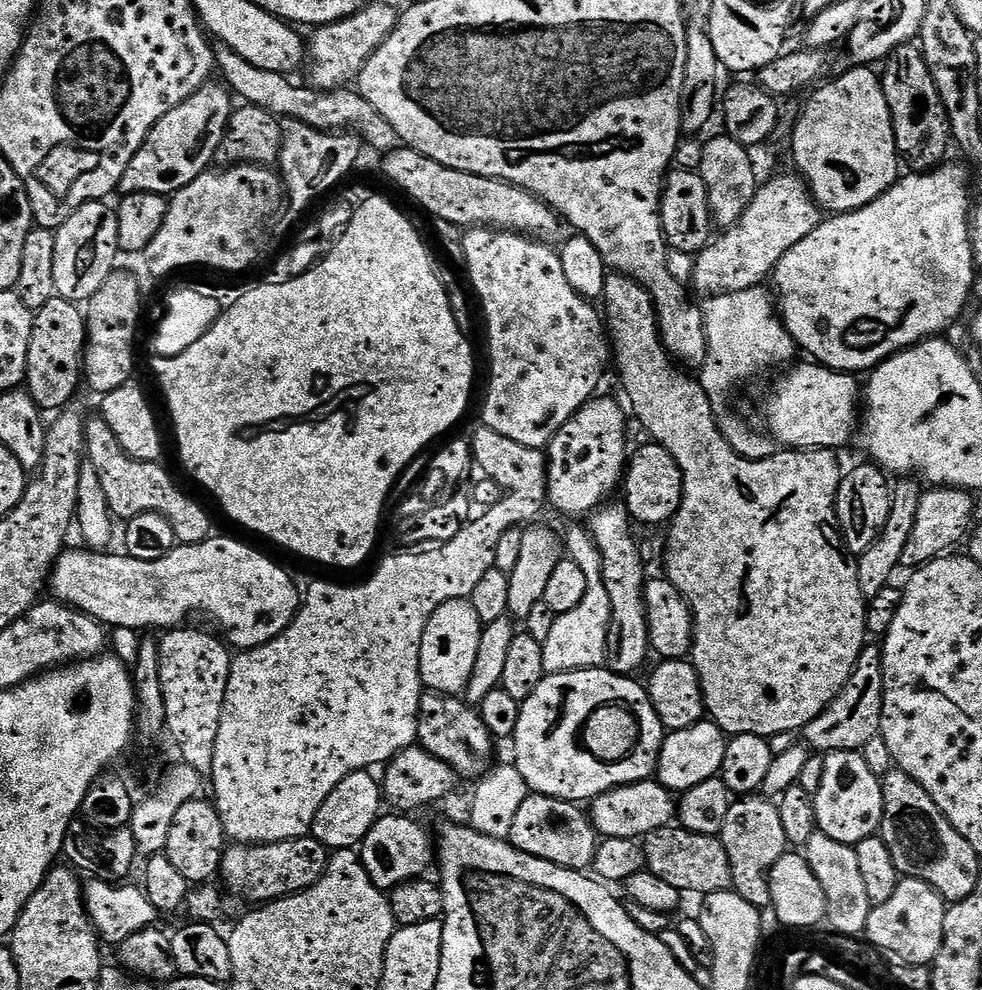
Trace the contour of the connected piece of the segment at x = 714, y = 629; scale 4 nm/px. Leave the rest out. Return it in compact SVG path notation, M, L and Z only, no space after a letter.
M610 274L610 275L609 275L609 276L608 276L608 277L607 277L607 278L606 278L606 282L605 282L605 283L604 283L604 295L603 295L603 297L602 297L602 316L603 316L603 319L604 319L604 320L605 320L605 321L606 321L606 332L607 332L607 335L608 335L608 336L609 336L609 337L610 337L610 352L611 352L611 355L612 355L612 356L613 356L613 357L614 357L614 368L615 368L615 364L616 364L616 368L617 368L617 370L618 370L618 371L620 371L620 384L621 384L621 386L622 386L622 387L624 387L624 392L625 392L625 394L626 394L626 395L628 395L628 404L629 404L629 405L628 405L628 404L627 404L627 407L628 407L628 408L629 408L629 409L630 409L630 412L631 412L631 408L630 408L630 407L632 407L632 412L633 412L633 414L634 414L634 415L636 415L636 416L637 416L637 418L638 418L638 419L640 419L640 424L641 424L641 426L642 426L642 427L644 427L644 428L645 428L645 430L646 430L646 431L648 431L648 432L649 432L649 434L650 434L650 435L652 435L652 436L649 436L649 437L651 437L651 439L652 439L652 440L653 440L653 441L655 441L655 443L657 443L657 444L660 444L660 445L662 445L662 447L664 447L664 448L665 448L665 449L666 449L666 450L670 450L670 454L671 454L671 455L672 455L672 457L673 457L673 458L674 458L674 462L678 462L678 470L682 470L682 478L683 478L683 479L684 479L684 493L683 493L683 494L682 494L682 502L681 502L681 503L680 503L680 505L679 505L679 506L678 506L678 510L677 510L677 511L676 511L676 514L675 514L675 516L673 516L673 517L672 517L672 519L671 519L671 521L670 521L670 523L669 523L669 524L668 524L668 525L667 525L667 528L666 528L666 531L668 531L668 545L666 545L666 546L665 546L665 548L664 548L664 568L665 568L665 570L666 570L666 571L668 571L668 572L665 572L665 573L666 573L666 579L668 579L668 581L670 581L670 583L671 583L671 584L673 584L673 585L674 585L674 586L675 586L675 587L676 587L676 588L677 588L677 589L678 589L678 591L680 591L680 592L681 592L681 594L682 594L682 595L683 595L683 596L684 596L684 600L685 600L685 602L686 602L686 603L687 603L687 604L688 604L688 605L689 605L689 606L690 606L690 610L691 610L691 611L692 611L692 651L691 651L691 653L690 653L690 659L691 659L691 661L692 661L692 664L693 664L693 665L694 665L694 667L695 667L695 668L696 668L696 673L697 673L697 674L698 674L698 678L699 678L699 679L700 679L700 685L701 685L701 686L702 686L702 694L703 694L703 695L704 695L704 706L705 706L705 709L706 709L706 712L707 712L707 715L708 715L708 716L709 716L709 717L710 717L710 719L711 719L711 721L712 721L712 723L714 723L714 724L716 724L716 725L717 725L717 726L718 726L718 727L719 727L719 728L720 728L720 729L722 729L722 730L723 730L723 731L724 731L724 732L725 732L725 734L727 734L727 735L728 735L728 736L729 736L729 737L734 737L734 736L741 736L741 735L742 735L742 734L754 734L754 735L755 735L755 736L762 736L762 737L765 737L765 738L769 738L769 737L770 737L770 736L772 736L772 735L776 735L776 734L782 734L782 733L783 733L783 732L791 732L791 733L793 733L793 734L796 734L796 733L799 733L799 732L800 732L800 731L801 731L801 730L802 730L802 729L803 729L803 728L804 728L804 727L805 727L805 726L806 726L806 725L808 725L808 723L809 723L809 722L811 722L811 720L813 720L813 719L814 719L814 718L818 718L818 717L819 717L819 716L820 716L820 715L821 715L821 714L822 714L822 713L824 713L824 711L825 711L825 710L826 710L826 706L830 706L830 702L834 702L834 698L835 698L835 697L836 697L836 695L837 695L837 694L839 694L839 693L840 693L840 692L841 692L841 690L842 690L842 689L844 689L844 687L845 687L845 686L846 686L846 685L847 685L847 684L848 684L848 680L849 680L849 678L851 678L851 677L852 677L852 671L854 671L854 670L855 670L855 669L856 669L856 663L857 663L857 662L858 662L858 658L859 658L859 657L860 657L860 655L861 655L861 654L862 654L862 650L863 650L863 649L864 649L864 645L865 645L865 643L866 643L866 641L867 641L867 640L868 640L868 639L869 639L869 636L868 636L868 612L867 612L867 610L866 610L866 609L864 609L864 604L866 604L866 597L864 597L864 595L863 595L863 594L862 594L862 590L861 590L861 589L860 589L860 587L859 587L859 586L858 586L858 570L857 570L857 569L856 569L856 560L855 560L855 559L853 559L853 557L852 557L852 556L851 556L851 555L850 555L850 553L849 553L849 551L848 551L848 549L847 549L847 548L845 548L845 546L844 546L844 538L843 538L843 536L841 536L841 534L840 534L840 530L839 530L839 527L838 527L838 525L837 525L837 523L836 523L836 491L837 491L837 490L838 490L838 486L839 486L839 485L840 485L840 477L841 477L841 475L842 475L842 468L839 468L839 466L838 466L838 465L836 465L836 456L837 456L837 453L836 453L836 452L835 452L835 451L832 451L832 450L829 450L829 449L826 449L826 448L813 448L813 449L811 449L811 450L776 450L776 451L773 451L773 453L772 453L772 455L770 455L770 456L767 456L767 457L766 457L766 458L762 458L762 459L761 459L761 460L747 460L747 459L746 459L746 458L742 458L742 457L741 457L741 456L740 456L740 455L739 455L739 454L737 454L737 453L736 453L736 451L735 451L735 450L734 450L734 449L733 449L733 448L732 448L732 447L731 447L731 446L730 446L730 442L726 442L726 438L725 438L725 437L724 437L724 436L723 436L723 434L721 434L721 432L720 432L720 426L719 426L719 423L718 423L718 412L717 412L717 409L715 409L715 408L713 408L713 407L712 407L712 403L711 403L711 402L710 402L710 398L709 398L709 397L708 397L708 395L707 395L707 394L706 394L706 390L705 390L705 389L704 389L704 387L703 387L703 386L701 386L701 384L700 384L700 381L699 381L699 379L697 379L697 377L696 377L696 376L695 376L695 375L692 375L692 376L687 376L687 374L686 374L686 373L684 373L684 372L687 372L687 371L685 371L685 369L684 369L684 368L683 368L683 367L681 367L681 365L680 365L680 364L679 364L679 363L677 363L677 361L675 361L675 360L673 360L673 359L672 359L672 357L671 357L671 356L669 356L669 355L668 355L668 353L667 353L667 352L665 352L665 350L664 350L664 347L663 347L663 346L662 346L662 342L661 342L661 341L660 341L660 330L659 330L659 328L657 328L657 326L656 326L656 306L655 306L655 303L654 303L654 301L653 301L653 299L652 299L652 295L651 295L651 294L650 294L650 293L649 293L649 292L648 292L648 291L647 291L647 290L645 290L645 289L644 289L644 288L643 288L643 287L642 287L642 285L640 285L640 284L639 284L639 283L638 283L638 282L634 282L634 281L633 281L633 280L631 280L631 279L630 279L630 277L629 277L629 276L622 276L622 275L619 275L619 274Z

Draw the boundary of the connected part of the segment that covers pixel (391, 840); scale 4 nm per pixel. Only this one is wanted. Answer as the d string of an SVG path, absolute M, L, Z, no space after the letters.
M408 814L381 815L376 825L366 834L366 838L358 845L360 861L370 874L370 882L382 890L397 888L399 884L405 884L408 880L414 880L425 875L428 863L434 860L434 840L428 837L428 832L412 820Z

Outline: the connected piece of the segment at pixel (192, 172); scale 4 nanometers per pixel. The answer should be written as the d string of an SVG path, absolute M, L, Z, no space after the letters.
M209 82L198 89L186 102L174 106L150 130L142 142L138 154L130 158L126 174L122 174L118 189L121 197L135 192L153 192L168 198L178 190L189 186L203 172L209 171L212 159L221 151L221 140L228 128L228 120L234 111L234 96L227 87L219 88L216 82Z

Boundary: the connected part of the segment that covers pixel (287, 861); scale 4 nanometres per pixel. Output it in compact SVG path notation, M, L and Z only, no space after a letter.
M311 834L293 840L283 840L273 844L237 844L225 847L224 856L220 859L218 871L219 879L224 879L223 887L252 902L271 902L281 900L283 896L293 896L296 892L305 892L314 882L320 880L325 866L328 864L329 849L322 842L318 842Z

